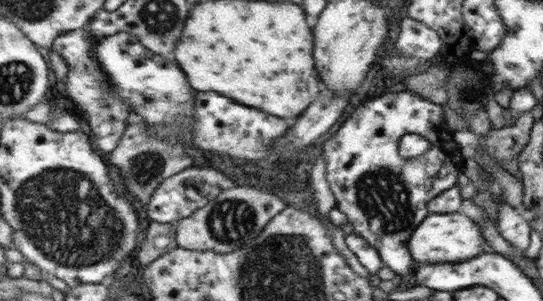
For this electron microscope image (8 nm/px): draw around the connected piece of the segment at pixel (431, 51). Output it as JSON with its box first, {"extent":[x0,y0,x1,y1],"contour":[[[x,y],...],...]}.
{"extent":[398,16,443,60],"contour":[[[410,16],[402,18],[399,24],[398,41],[400,53],[430,60],[443,49],[443,38],[422,21]]]}

